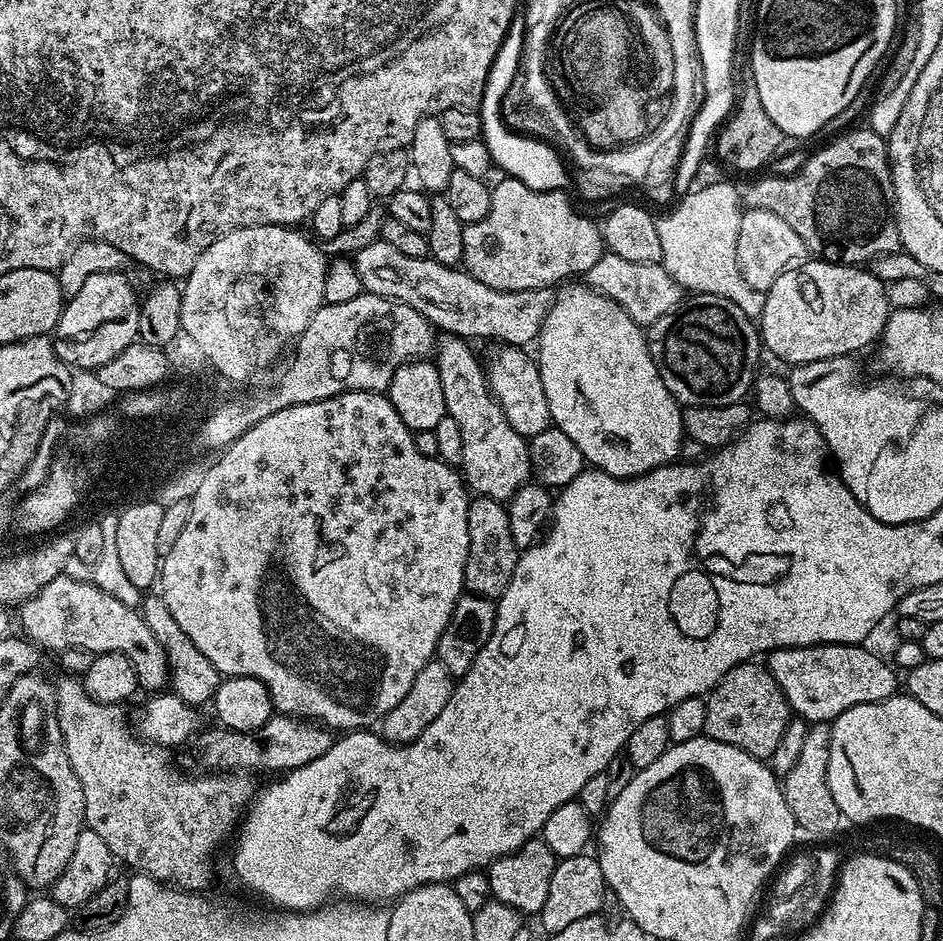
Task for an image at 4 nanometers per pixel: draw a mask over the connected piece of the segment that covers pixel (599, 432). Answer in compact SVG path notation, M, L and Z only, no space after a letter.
M583 282L565 283L556 293L556 301L554 306L550 306L550 314L546 314L546 322L538 337L539 344L538 363L540 365L540 377L542 378L542 390L546 390L546 402L550 406L552 424L560 428L562 434L566 434L573 440L574 446L578 446L578 450L582 450L585 461L595 471L605 472L614 478L632 480L635 476L646 474L664 464L673 463L681 455L681 448L685 439L681 405L676 403L676 399L672 397L670 390L666 390L666 382L662 382L658 366L648 349L648 337L645 329L636 324L634 318L630 318L630 314L626 314L626 310L622 310L622 306L618 306L618 302L600 295Z

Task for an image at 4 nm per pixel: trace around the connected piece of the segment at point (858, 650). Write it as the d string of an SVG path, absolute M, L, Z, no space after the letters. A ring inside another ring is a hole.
M812 644L808 648L778 648L767 653L766 667L797 717L807 722L831 722L854 706L897 695L893 665L864 647L868 646Z

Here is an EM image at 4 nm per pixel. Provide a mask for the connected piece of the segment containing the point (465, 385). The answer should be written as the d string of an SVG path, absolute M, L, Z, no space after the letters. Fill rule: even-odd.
M451 334L441 335L434 344L434 363L442 378L446 413L458 422L458 430L462 430L459 467L467 487L476 496L507 502L523 484L529 483L532 476L528 440L506 422L506 414L488 384L485 365L482 360L480 364L468 344L471 343L465 337Z

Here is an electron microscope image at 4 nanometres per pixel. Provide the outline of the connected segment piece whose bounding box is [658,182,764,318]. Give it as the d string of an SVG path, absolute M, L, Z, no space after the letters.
M731 182L697 187L696 192L680 200L680 208L658 223L658 238L664 240L666 271L679 282L680 287L692 294L705 292L730 298L746 315L759 318L764 309L764 293L755 292L742 278L738 266L738 192Z

